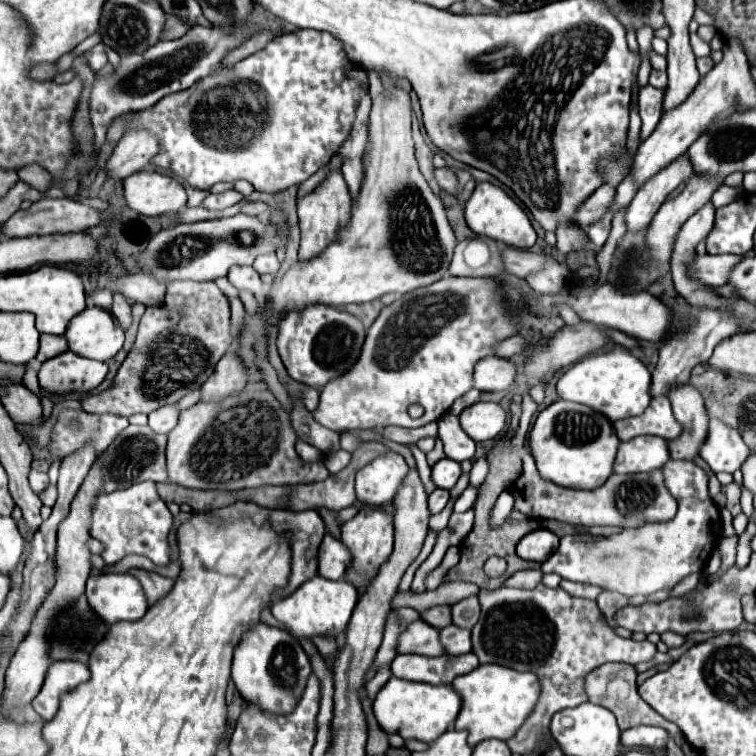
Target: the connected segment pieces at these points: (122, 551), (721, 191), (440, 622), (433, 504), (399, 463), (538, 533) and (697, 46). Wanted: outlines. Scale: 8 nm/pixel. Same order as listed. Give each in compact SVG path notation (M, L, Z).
M140 482L126 490L100 494L92 512L92 536L100 540L106 550L102 554L106 564L116 564L126 554L140 554L150 558L156 566L170 562L168 532L172 528L172 514L166 502L158 496L154 482Z
M722 184L722 186L714 192L714 196L712 196L712 204L714 204L714 206L726 206L726 204L738 200L742 194L744 194L744 188L742 188L742 186L732 188L732 186Z
M434 606L428 612L422 614L422 620L434 628L446 628L452 624L452 614L450 614L450 606Z
M436 488L430 498L428 498L428 508L432 514L438 514L450 500L450 492L448 490L442 490L442 488Z
M388 452L378 456L356 472L356 498L374 506L392 502L406 474L408 464L400 454Z
M534 530L530 534L526 534L518 546L516 552L520 558L524 560L534 560L534 562L544 562L554 550L558 548L558 536L552 534L550 530Z
M694 32L694 34L690 34L690 44L692 44L692 50L697 58L705 57L710 54L710 46Z

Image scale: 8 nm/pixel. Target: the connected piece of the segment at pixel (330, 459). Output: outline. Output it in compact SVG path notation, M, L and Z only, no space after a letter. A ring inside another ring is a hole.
M338 450L338 452L334 452L334 454L328 454L328 456L324 458L324 462L326 462L326 468L328 468L332 474L340 472L342 468L346 468L350 460L352 460L352 454L350 454L350 452L346 452L346 450Z

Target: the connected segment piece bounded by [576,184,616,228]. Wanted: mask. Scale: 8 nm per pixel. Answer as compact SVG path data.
M608 184L600 186L580 208L578 208L578 224L582 228L594 224L594 220L598 220L600 216L604 216L604 212L608 212L608 204L612 204L612 196L616 196L616 188L608 188Z

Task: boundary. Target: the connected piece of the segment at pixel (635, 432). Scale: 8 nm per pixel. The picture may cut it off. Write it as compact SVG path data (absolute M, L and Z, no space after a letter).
M666 396L654 398L642 416L614 422L614 428L622 442L628 442L630 438L636 438L640 434L652 434L670 440L682 432L682 426L676 422L670 400Z

